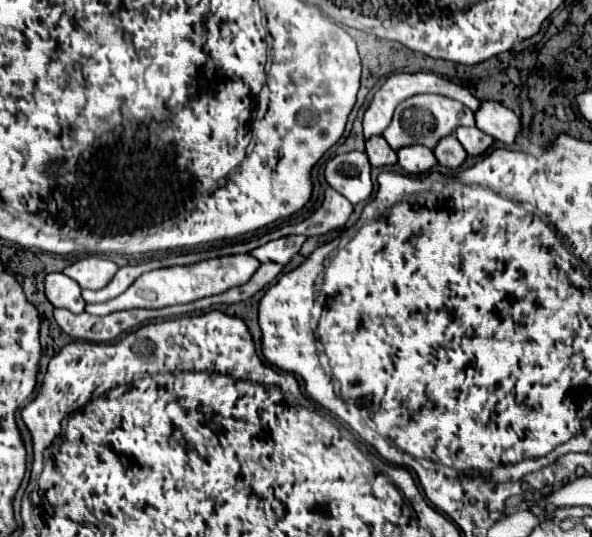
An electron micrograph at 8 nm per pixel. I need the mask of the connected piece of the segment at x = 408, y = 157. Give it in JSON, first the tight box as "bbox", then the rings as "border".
{"bbox":[398,146,436,174],"border":[[[404,146],[398,150],[398,164],[410,174],[420,174],[436,164],[436,156],[426,146]]]}

